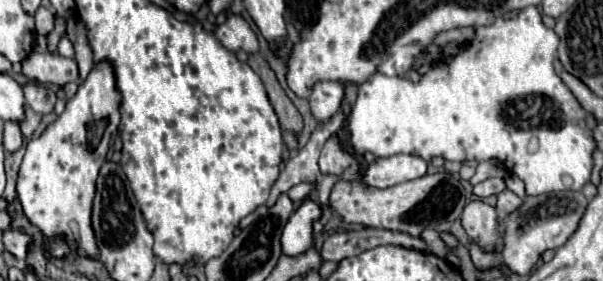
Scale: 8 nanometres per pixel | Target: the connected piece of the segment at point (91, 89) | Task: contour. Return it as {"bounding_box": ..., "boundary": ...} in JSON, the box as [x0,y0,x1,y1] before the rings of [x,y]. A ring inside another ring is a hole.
{"bounding_box":[17,63,121,259],"boundary":[[[109,63],[93,67],[85,83],[73,99],[67,101],[65,111],[51,123],[41,137],[27,143],[25,157],[17,177],[17,199],[25,217],[51,241],[63,239],[77,257],[99,259],[95,233],[91,229],[91,209],[95,197],[95,181],[109,151],[111,133],[119,127],[121,95],[113,91],[113,69]],[[105,121],[105,127],[99,123]]]}

